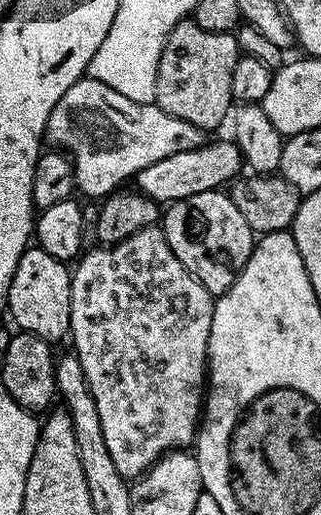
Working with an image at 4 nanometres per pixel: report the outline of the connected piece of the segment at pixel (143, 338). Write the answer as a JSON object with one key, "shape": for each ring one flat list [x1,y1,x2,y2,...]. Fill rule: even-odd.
{"shape":[[159,225,142,228,116,246,95,249,85,253,71,271,71,349,86,372,114,465,124,479,135,480,163,454,193,445,206,393,210,320,214,320,216,303,213,294,170,252]]}

